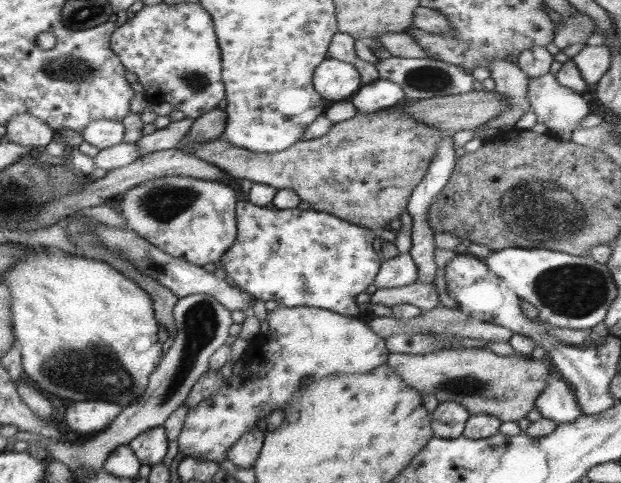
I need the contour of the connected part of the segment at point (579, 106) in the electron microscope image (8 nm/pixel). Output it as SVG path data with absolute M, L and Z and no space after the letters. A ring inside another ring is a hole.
M544 74L537 78L528 79L528 87L526 90L526 99L529 108L537 117L537 123L546 126L548 132L555 134L561 132L572 132L577 123L589 114L589 103L582 95L561 86L553 74Z

